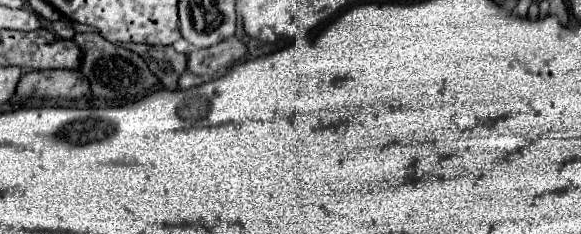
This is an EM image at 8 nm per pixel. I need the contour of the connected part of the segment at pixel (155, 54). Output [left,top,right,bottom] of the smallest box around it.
[128,44,186,88]

